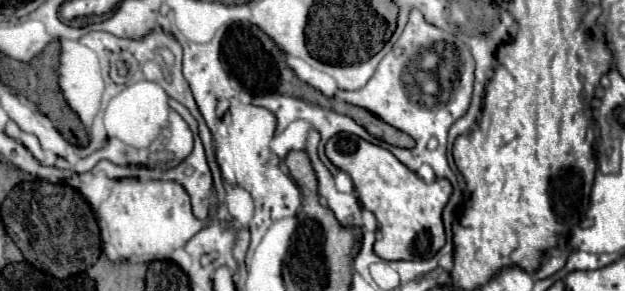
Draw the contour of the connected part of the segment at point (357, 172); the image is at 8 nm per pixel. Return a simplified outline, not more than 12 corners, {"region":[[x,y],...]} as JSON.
{"region":[[337,134],[327,158],[379,224],[383,260],[445,244],[449,180],[427,184],[387,148]]}

